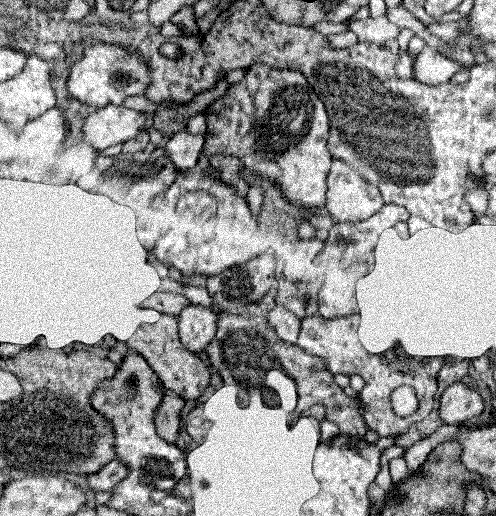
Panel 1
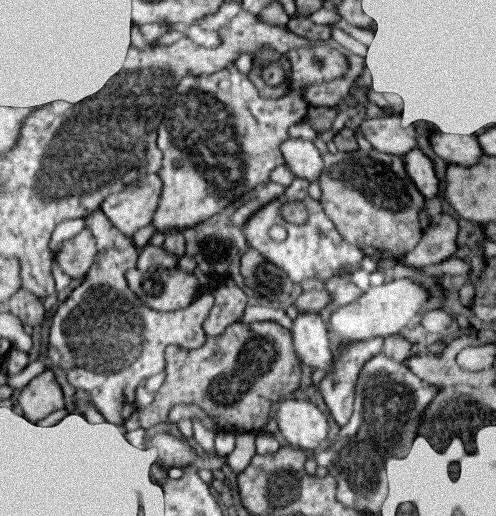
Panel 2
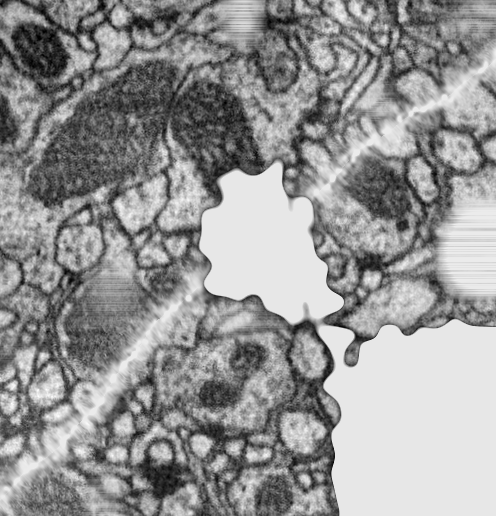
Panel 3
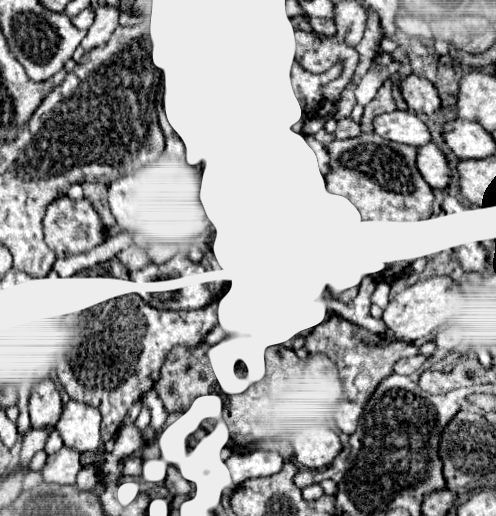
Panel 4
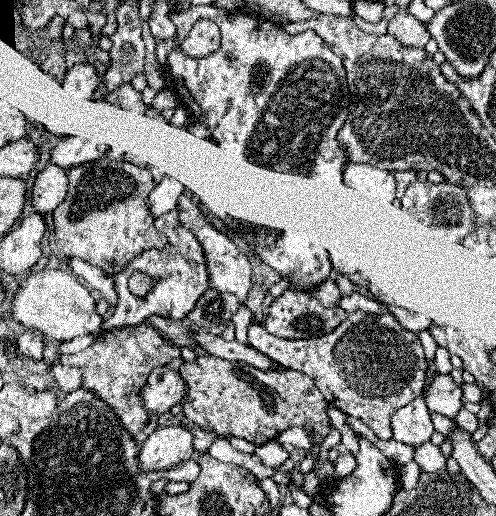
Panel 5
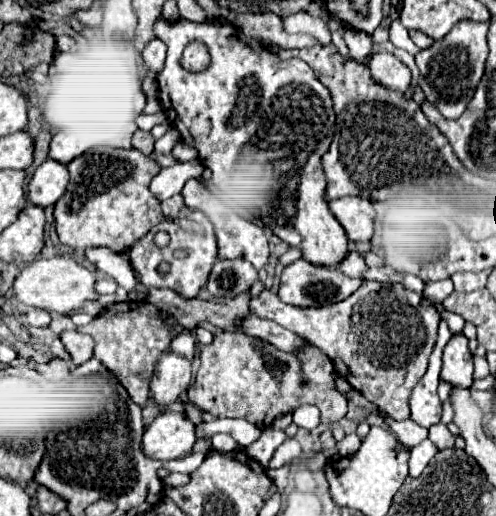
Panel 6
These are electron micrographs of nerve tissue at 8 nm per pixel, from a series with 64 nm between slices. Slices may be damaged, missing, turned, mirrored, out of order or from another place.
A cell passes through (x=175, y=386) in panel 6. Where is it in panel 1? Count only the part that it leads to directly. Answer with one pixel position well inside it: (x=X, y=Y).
(x=197, y=324)

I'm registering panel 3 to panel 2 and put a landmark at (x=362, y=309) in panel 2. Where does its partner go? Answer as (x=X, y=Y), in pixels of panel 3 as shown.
(x=356, y=314)

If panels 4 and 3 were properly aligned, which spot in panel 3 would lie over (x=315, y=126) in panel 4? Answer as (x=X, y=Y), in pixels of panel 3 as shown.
(x=323, y=133)

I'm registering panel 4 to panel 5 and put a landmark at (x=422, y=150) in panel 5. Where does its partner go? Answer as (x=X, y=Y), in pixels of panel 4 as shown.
(x=86, y=157)

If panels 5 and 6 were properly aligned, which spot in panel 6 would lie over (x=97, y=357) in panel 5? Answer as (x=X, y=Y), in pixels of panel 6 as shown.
(x=110, y=331)

